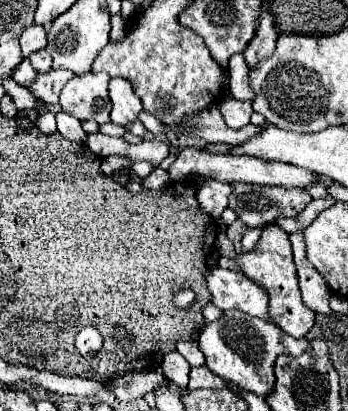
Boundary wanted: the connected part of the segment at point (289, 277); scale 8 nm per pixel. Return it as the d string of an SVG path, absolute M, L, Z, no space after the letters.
M267 226L263 228L263 234L255 248L247 254L237 254L234 252L231 241L224 231L218 233L215 243L216 250L220 256L235 259L241 272L251 278L255 284L263 286L263 290L269 296L269 314L271 320L289 336L293 338L305 338L305 334L311 330L315 324L315 312L309 310L303 300L301 300L301 290L299 290L299 280L297 280L297 270L293 264L293 252L291 252L291 242L289 234L283 232L279 226Z

